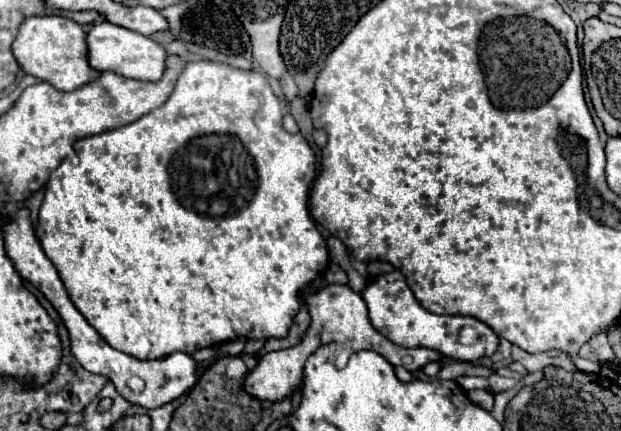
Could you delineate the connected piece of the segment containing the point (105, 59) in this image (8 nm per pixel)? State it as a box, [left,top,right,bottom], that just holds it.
[88,20,168,82]

